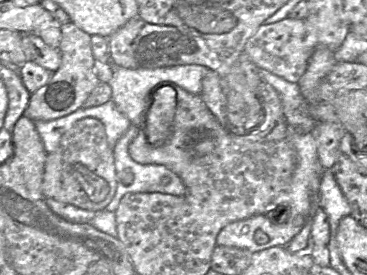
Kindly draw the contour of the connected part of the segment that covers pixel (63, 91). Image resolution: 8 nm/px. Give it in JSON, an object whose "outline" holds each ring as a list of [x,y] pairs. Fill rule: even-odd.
{"outline":[[[72,21],[61,25],[61,65],[49,81],[31,94],[23,116],[32,121],[50,121],[67,116],[82,108],[93,89],[100,82],[95,75],[95,58],[91,49],[91,36]]]}

